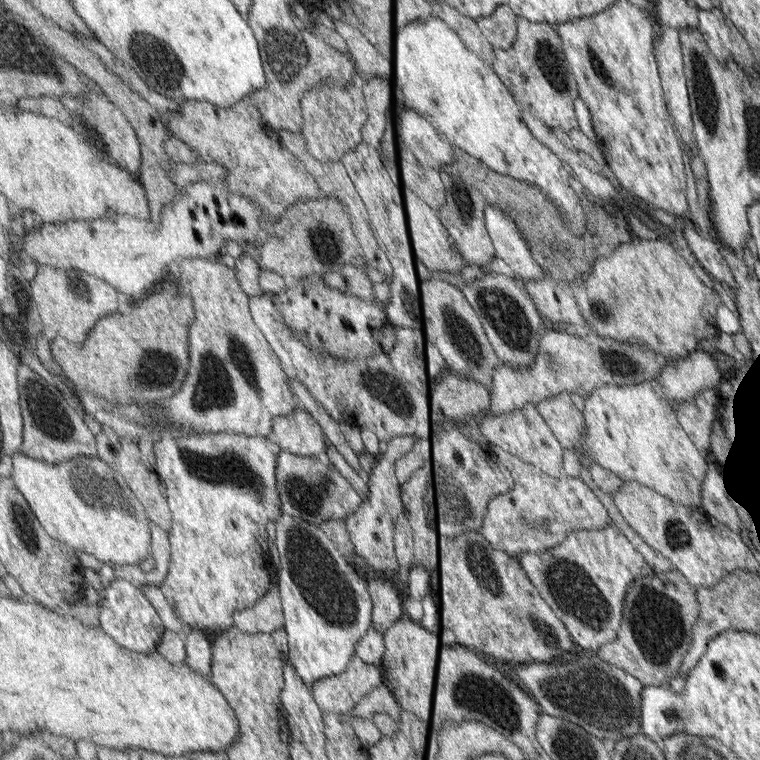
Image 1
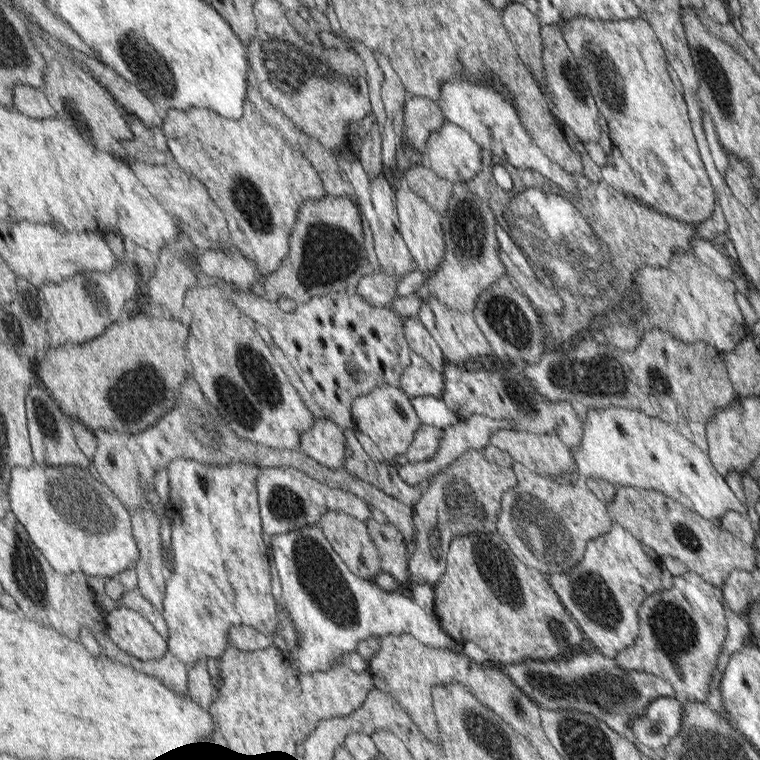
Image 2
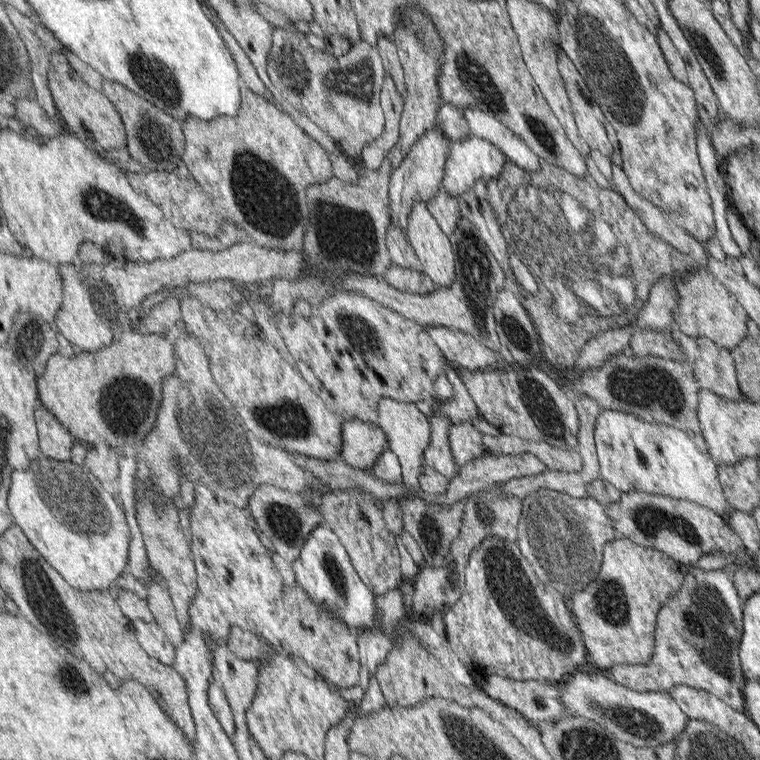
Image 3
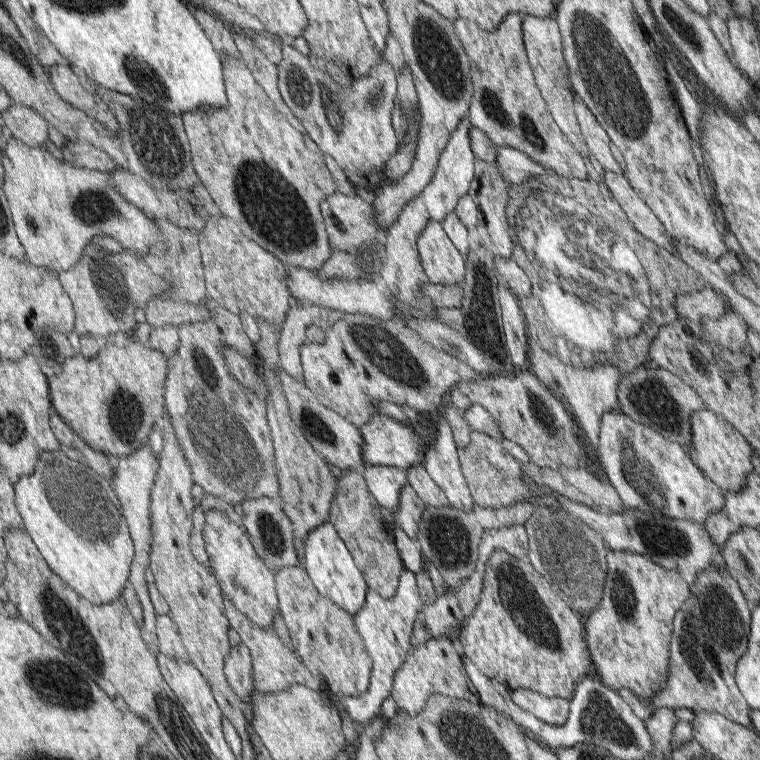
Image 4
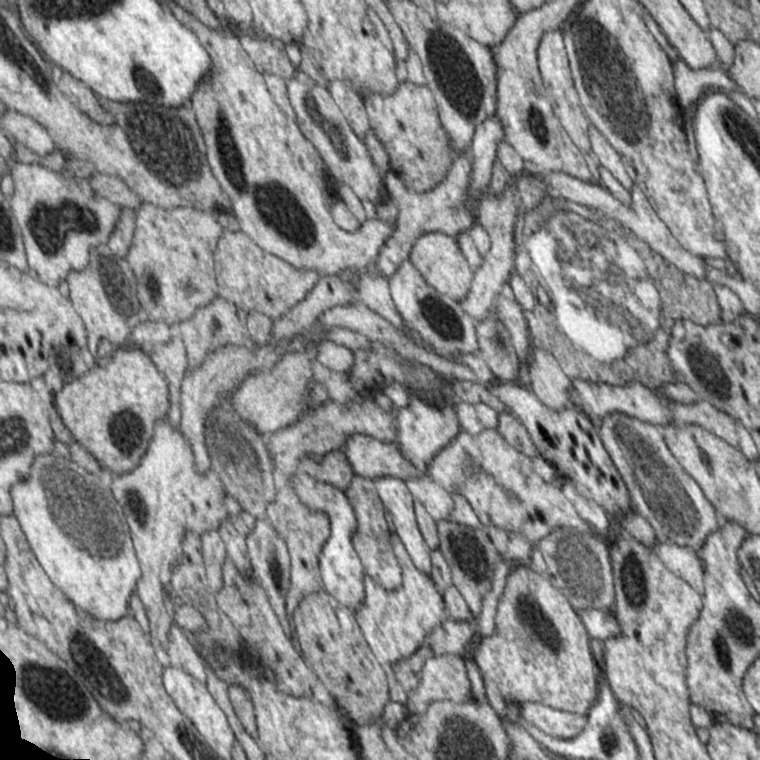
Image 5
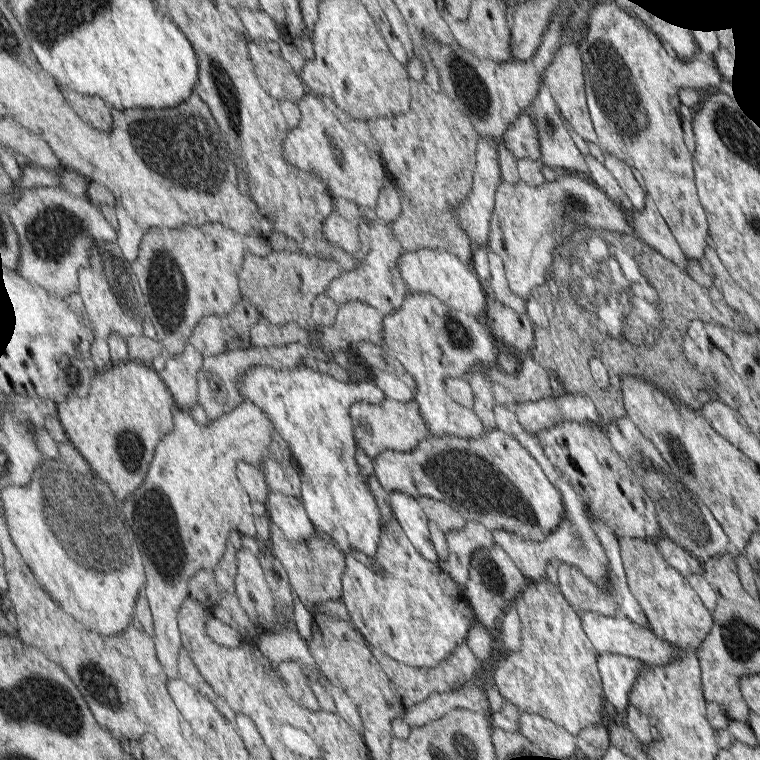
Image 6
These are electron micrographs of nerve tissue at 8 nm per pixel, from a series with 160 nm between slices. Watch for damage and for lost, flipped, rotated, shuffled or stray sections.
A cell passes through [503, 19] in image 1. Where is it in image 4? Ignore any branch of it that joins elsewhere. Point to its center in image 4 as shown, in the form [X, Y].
[544, 46]

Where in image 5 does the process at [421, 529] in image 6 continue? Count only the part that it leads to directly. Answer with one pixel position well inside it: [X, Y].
[401, 503]

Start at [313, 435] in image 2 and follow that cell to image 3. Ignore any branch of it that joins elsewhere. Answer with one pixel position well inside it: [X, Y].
[365, 443]

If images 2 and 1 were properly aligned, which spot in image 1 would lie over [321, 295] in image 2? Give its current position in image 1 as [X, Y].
[326, 286]

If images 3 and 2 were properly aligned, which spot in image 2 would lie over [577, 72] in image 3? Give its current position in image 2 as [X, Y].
[578, 78]

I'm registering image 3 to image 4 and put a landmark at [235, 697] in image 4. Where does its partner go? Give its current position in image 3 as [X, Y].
[239, 697]

